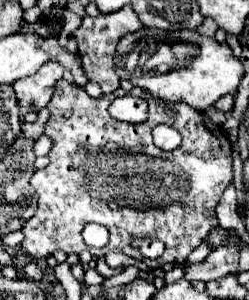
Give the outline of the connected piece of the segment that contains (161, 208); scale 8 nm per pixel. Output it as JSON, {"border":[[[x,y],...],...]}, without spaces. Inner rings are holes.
{"border":[[[59,80],[59,82],[57,82],[57,86],[55,86],[55,94],[53,94],[51,102],[47,104],[47,108],[51,110],[51,118],[49,118],[49,122],[45,124],[45,134],[53,140],[53,148],[51,148],[51,152],[49,152],[51,164],[49,164],[45,170],[37,170],[37,172],[33,174],[33,178],[31,178],[31,184],[33,184],[33,188],[35,188],[37,196],[39,196],[39,208],[37,208],[35,216],[33,216],[31,220],[27,220],[27,222],[21,226],[21,232],[23,232],[23,236],[25,236],[23,242],[21,242],[21,250],[23,250],[27,256],[31,256],[31,258],[45,258],[45,256],[53,254],[55,250],[63,250],[65,254],[71,254],[71,252],[79,254],[79,252],[87,250],[87,246],[85,246],[85,242],[83,242],[83,238],[81,238],[83,226],[89,224],[89,222],[99,222],[99,224],[103,224],[103,226],[109,230],[109,242],[107,242],[105,250],[117,250],[117,252],[123,252],[123,254],[127,254],[127,256],[131,256],[131,258],[135,258],[135,260],[145,262],[149,268],[161,268],[163,264],[185,264],[189,252],[195,250],[201,242],[205,242],[205,238],[209,236],[209,232],[215,230],[215,228],[219,226],[219,222],[217,222],[217,214],[215,214],[215,206],[217,206],[217,202],[221,200],[223,190],[233,182],[231,142],[227,140],[223,128],[217,126],[215,122],[211,122],[211,118],[205,116],[203,112],[191,110],[191,106],[187,106],[187,104],[169,106],[169,102],[149,96],[143,88],[133,88],[131,94],[137,94],[137,96],[141,96],[141,98],[145,98],[145,100],[149,102],[149,120],[147,120],[145,124],[139,124],[139,126],[125,124],[125,122],[117,122],[117,120],[113,120],[113,118],[109,116],[109,110],[107,110],[107,108],[109,108],[109,104],[111,104],[117,96],[121,96],[121,94],[123,94],[123,92],[117,90],[115,94],[107,94],[107,96],[99,96],[99,98],[91,98],[91,96],[87,96],[87,92],[85,92],[83,88],[79,88],[79,86],[75,86],[75,84],[69,84],[69,82],[65,82],[65,80]],[[165,108],[173,108],[173,110],[177,110],[177,112],[179,112],[179,118],[175,118],[175,120],[167,118]],[[67,110],[73,110],[73,114],[67,116]],[[157,124],[169,124],[171,128],[175,128],[175,130],[183,136],[183,146],[181,146],[179,150],[173,150],[173,152],[163,152],[161,148],[157,148],[157,146],[151,142],[151,130],[153,130]],[[131,236],[137,236],[137,238],[143,238],[143,236],[159,238],[159,240],[165,244],[165,254],[161,254],[157,260],[143,258],[143,256],[141,256],[141,254],[129,244],[129,242],[131,242]]]}

